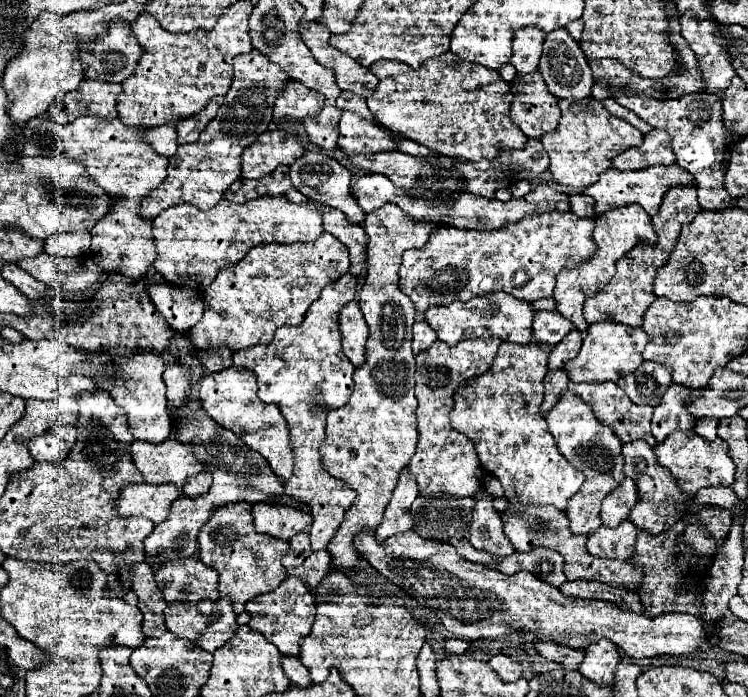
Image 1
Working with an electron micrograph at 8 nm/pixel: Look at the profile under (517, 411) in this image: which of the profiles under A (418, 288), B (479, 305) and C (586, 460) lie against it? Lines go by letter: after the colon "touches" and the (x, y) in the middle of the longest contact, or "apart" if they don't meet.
A: apart
B: touches (517, 343)
C: touches (566, 460)

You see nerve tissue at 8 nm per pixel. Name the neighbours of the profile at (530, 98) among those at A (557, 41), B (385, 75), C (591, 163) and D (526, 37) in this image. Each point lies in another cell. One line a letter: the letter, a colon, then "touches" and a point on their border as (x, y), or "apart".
A: touches (552, 95)
B: touches (510, 115)
C: touches (558, 120)
D: touches (528, 73)

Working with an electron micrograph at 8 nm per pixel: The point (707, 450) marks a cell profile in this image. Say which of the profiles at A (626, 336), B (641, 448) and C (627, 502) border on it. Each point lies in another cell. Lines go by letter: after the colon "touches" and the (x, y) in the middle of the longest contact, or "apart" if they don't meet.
A: apart
B: touches (672, 476)
C: apart

